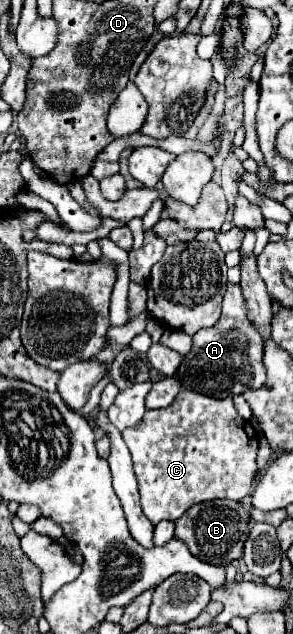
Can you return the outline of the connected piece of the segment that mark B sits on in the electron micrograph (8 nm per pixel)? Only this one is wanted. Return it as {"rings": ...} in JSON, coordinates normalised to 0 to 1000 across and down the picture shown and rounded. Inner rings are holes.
{"rings":[[[720,789],[700,795],[672,795],[659,801],[645,801],[645,808],[631,808],[631,814],[618,814],[618,820],[597,820],[597,849],[625,852],[638,858],[638,864],[652,868],[659,877],[672,877],[679,883],[706,886],[706,890],[734,890],[734,893],[761,893],[782,886],[802,886],[823,871],[829,871],[829,858],[850,845],[850,811],[836,811],[836,804],[823,801],[816,792],[795,789]]]}

